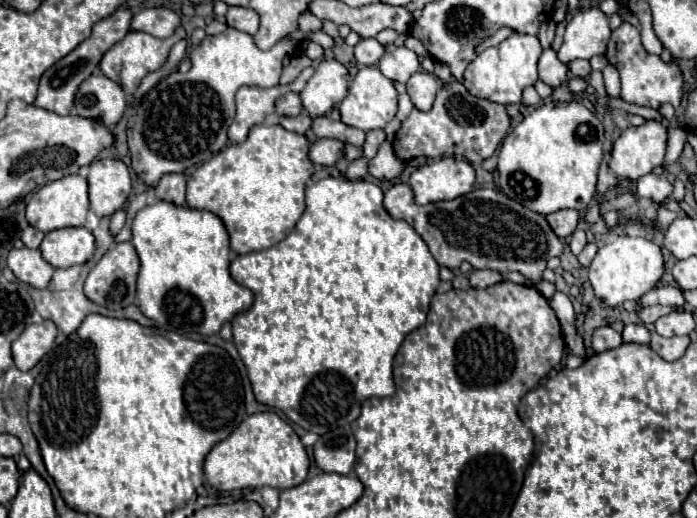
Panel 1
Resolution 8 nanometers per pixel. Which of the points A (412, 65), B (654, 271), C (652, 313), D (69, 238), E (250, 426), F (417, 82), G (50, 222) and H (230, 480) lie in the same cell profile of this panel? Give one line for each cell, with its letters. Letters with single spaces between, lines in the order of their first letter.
A
B
C
D
E H
F
G

